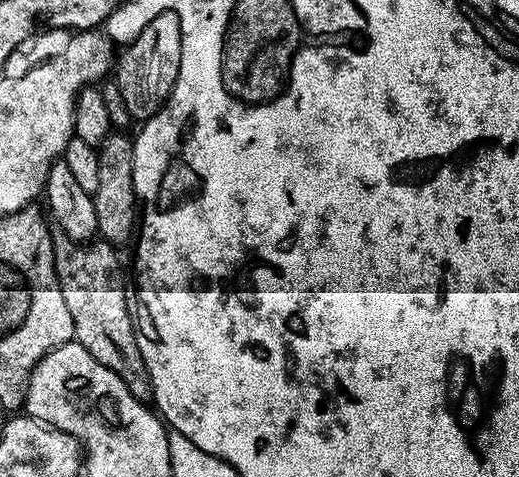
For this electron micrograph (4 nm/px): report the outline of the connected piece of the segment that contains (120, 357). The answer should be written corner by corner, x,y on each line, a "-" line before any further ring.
61,231
55,232
53,238
54,270
58,276
64,299
68,303
68,311
72,311
74,336
78,344
86,348
88,355
92,355
92,359
104,363
108,371
120,375
120,379
128,387
128,391
132,391
137,401
149,402
152,397
150,372
140,355
136,321
132,316
131,302
130,305
126,302
126,285
122,282
122,269
118,266
118,257
114,254
117,253
115,246
101,239
93,243
75,243

